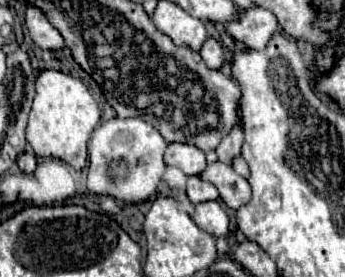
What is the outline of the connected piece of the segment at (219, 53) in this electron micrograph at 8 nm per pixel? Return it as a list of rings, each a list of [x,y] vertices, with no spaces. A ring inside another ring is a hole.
[[[210,36],[210,38],[202,44],[202,48],[200,48],[200,56],[204,58],[204,62],[206,62],[208,68],[220,70],[222,64],[224,64],[224,48],[222,48],[222,42]]]

